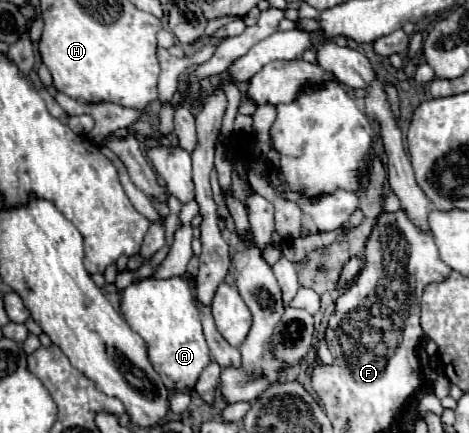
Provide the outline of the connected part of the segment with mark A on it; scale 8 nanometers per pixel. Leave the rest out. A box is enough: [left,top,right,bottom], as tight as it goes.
[121,277,213,391]

